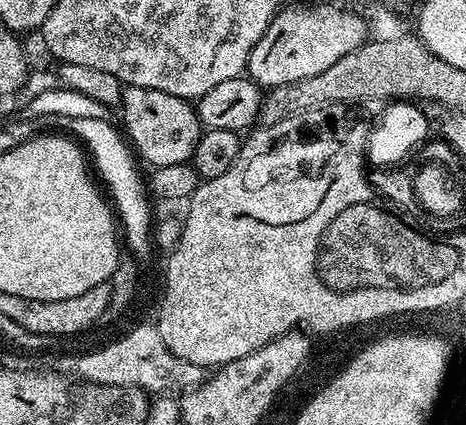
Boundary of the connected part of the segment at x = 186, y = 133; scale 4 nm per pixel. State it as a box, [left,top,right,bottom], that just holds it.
[119,87,203,168]

